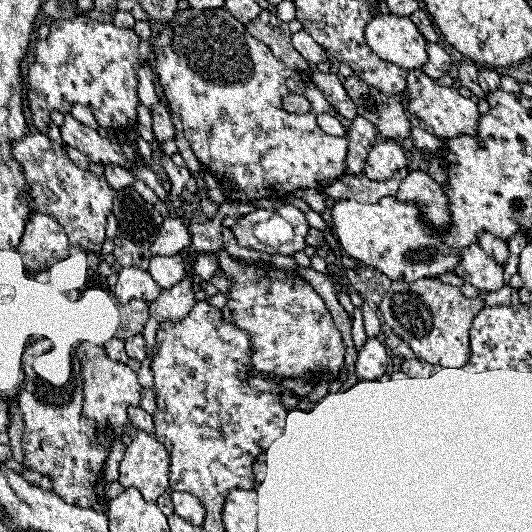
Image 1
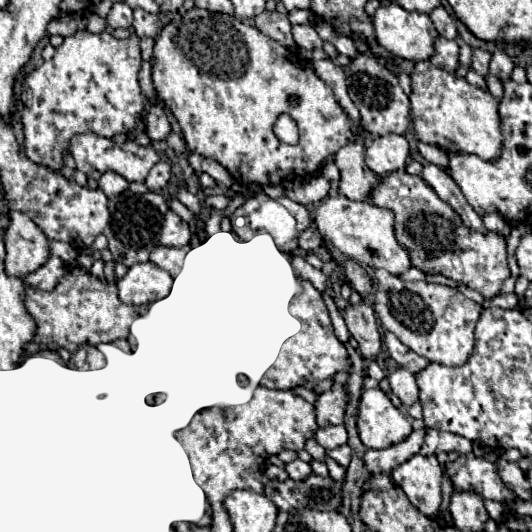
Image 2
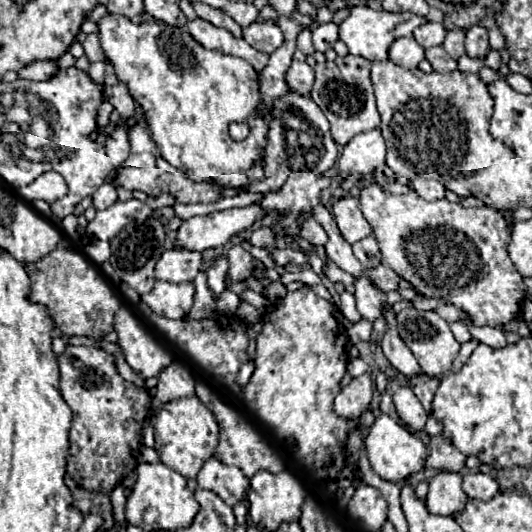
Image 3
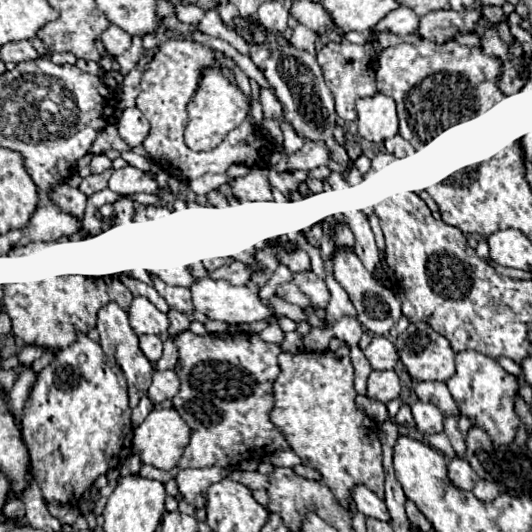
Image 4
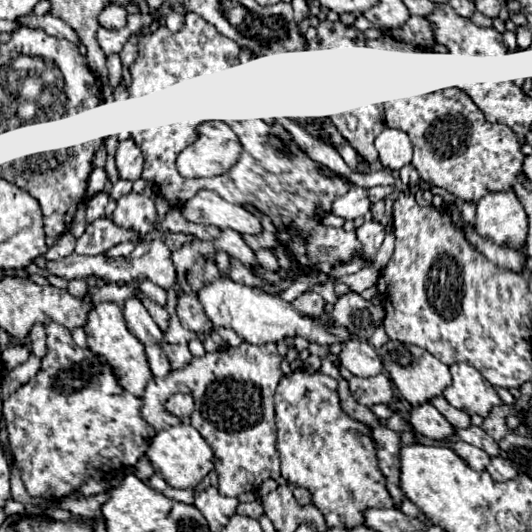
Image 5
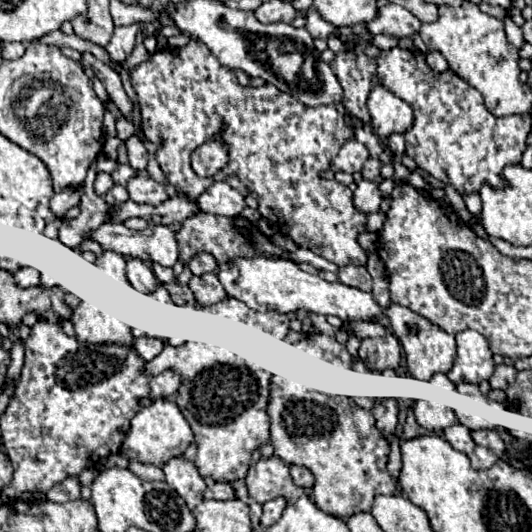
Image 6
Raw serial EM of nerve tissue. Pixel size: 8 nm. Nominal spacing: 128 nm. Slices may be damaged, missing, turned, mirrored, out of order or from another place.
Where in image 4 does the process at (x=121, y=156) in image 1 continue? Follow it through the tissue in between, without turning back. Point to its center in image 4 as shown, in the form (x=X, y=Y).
(x=172, y=78)

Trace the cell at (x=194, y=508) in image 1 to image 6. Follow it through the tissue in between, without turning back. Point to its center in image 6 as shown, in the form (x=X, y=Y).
(x=180, y=475)

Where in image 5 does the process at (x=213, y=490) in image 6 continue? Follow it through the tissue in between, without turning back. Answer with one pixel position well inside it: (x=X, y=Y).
(x=256, y=510)

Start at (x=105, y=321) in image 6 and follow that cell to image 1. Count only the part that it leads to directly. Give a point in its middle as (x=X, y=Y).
(x=109, y=387)

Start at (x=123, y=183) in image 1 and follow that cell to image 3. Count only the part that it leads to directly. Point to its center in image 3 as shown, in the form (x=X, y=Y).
(x=108, y=195)

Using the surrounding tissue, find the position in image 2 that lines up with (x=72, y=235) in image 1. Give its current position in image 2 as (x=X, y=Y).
(x=59, y=241)

